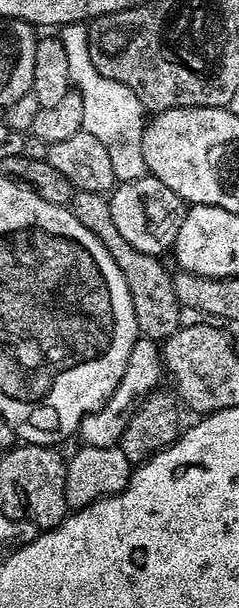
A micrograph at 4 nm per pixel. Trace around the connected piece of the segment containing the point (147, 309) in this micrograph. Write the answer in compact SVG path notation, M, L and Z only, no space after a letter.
M76 191L71 195L69 209L73 217L81 221L105 245L106 251L113 256L114 263L121 268L126 287L129 288L130 300L133 302L134 315L140 335L156 342L166 341L182 325L183 308L176 296L174 277L165 268L158 255L141 252L133 248L129 240L122 236L113 223L110 199L99 193Z

